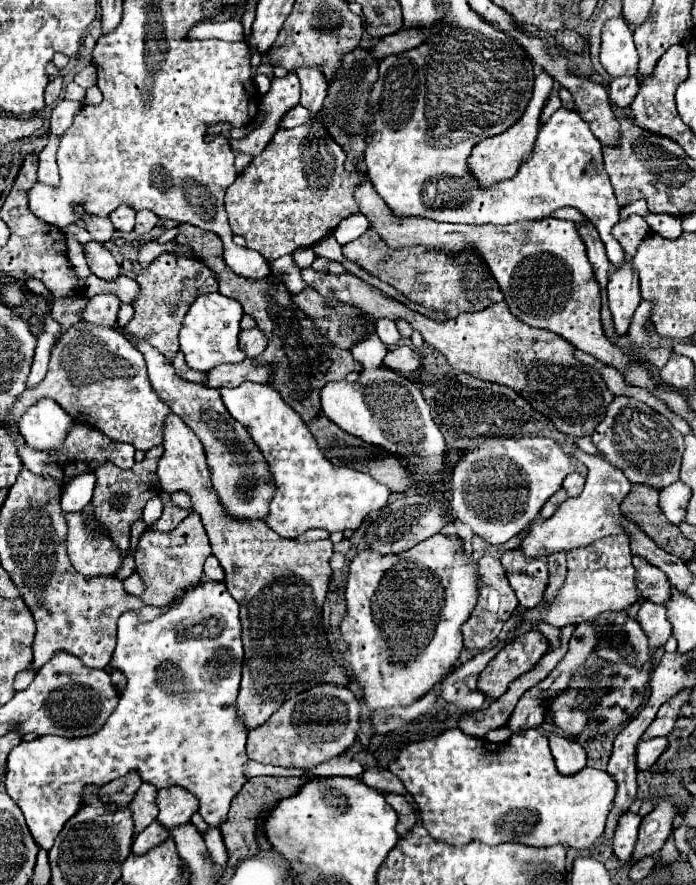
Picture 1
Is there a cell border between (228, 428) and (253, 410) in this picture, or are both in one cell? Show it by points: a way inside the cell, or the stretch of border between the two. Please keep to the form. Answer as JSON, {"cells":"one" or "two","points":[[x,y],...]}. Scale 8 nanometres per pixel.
{"cells":"two","points":[[220,389],[223,404],[229,411],[229,414],[249,431],[254,443],[263,452],[265,460],[269,462],[274,483],[277,485],[275,493]]}

